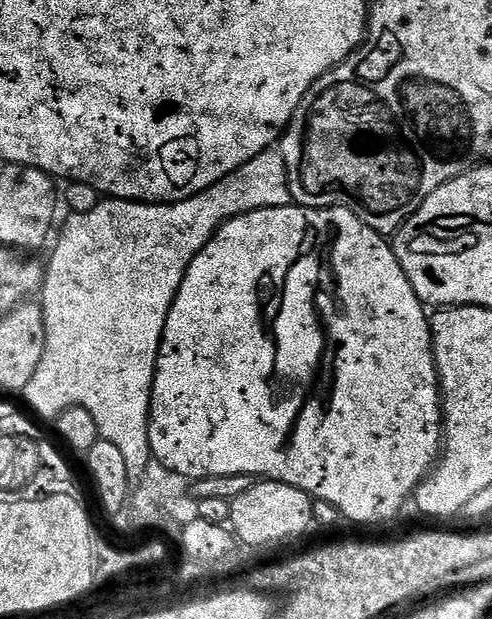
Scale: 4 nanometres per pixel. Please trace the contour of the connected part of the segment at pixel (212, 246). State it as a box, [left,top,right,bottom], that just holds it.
[149,206,443,524]

